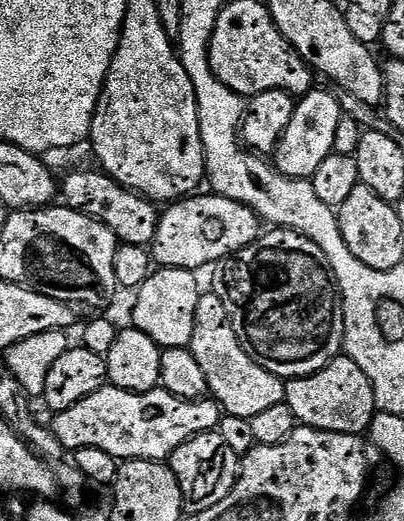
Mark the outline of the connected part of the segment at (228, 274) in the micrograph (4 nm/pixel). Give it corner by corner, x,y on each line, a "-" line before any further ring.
275,227
270,231
274,232
263,231
249,246
231,252
213,265
212,290
220,302
224,302
232,330
236,330
236,338
240,338
246,353
260,366
264,366
264,370
287,381
316,374
316,370
340,355
344,348
344,314
338,285
328,258
324,258
324,250
320,250
316,242
291,229

